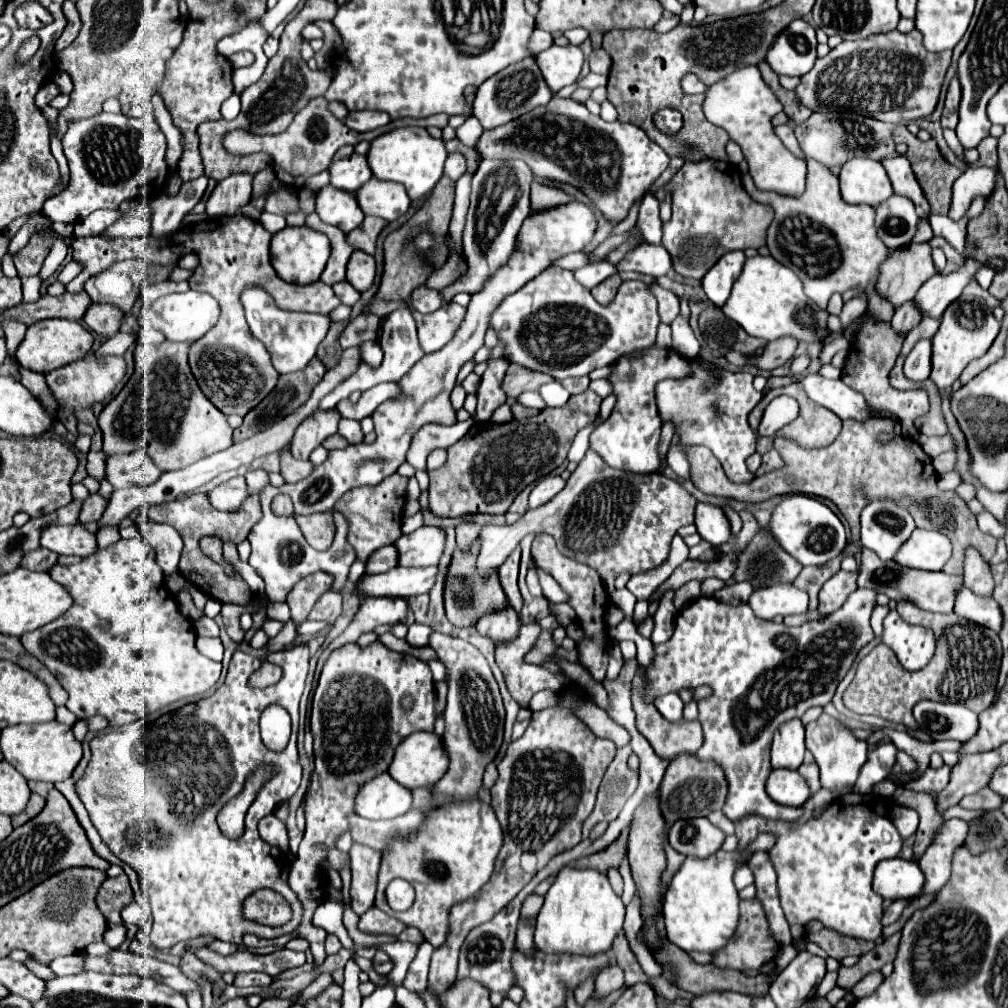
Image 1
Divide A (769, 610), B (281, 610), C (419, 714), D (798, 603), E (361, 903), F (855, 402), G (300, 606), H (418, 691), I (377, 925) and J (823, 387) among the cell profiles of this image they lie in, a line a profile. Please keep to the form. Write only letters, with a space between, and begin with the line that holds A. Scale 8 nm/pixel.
A D
B
C H
E
F J
G
I

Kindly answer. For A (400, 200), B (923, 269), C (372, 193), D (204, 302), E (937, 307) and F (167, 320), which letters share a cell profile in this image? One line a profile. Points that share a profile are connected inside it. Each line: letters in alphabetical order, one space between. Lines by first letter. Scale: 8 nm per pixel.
A C
B
D F
E

